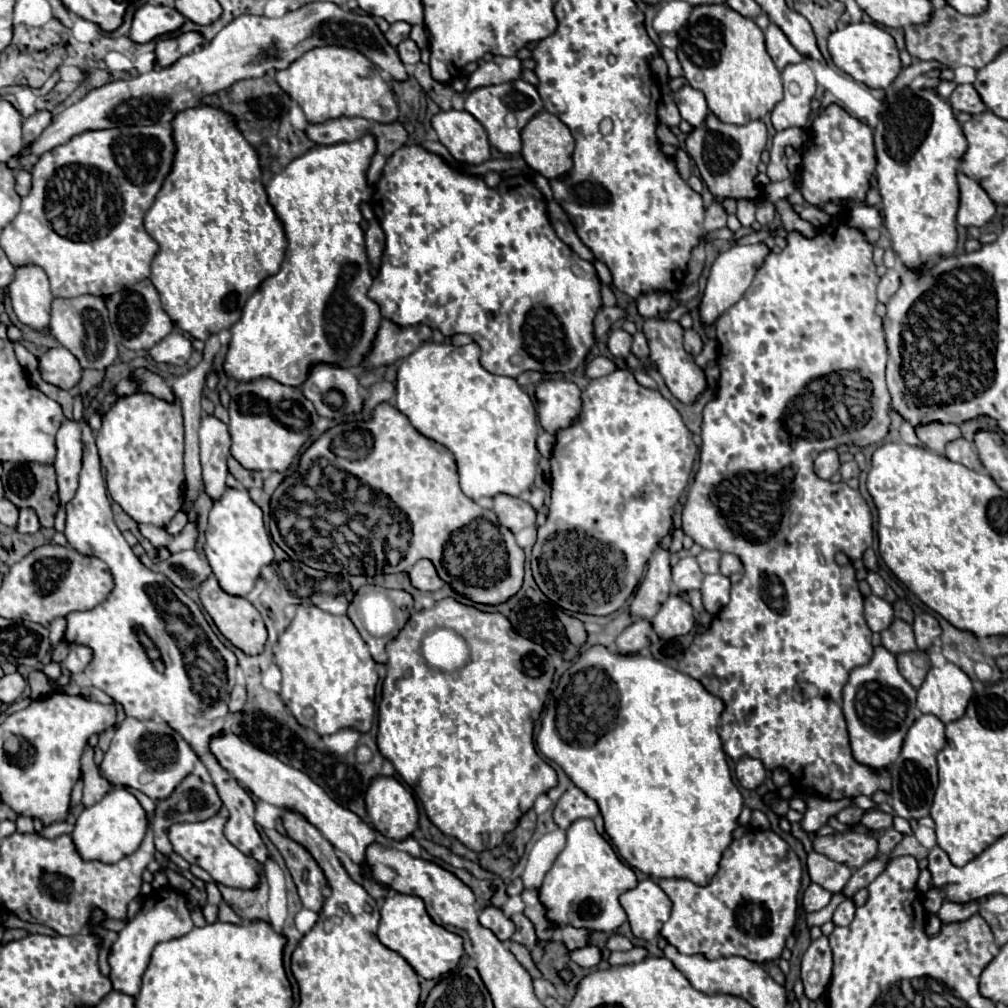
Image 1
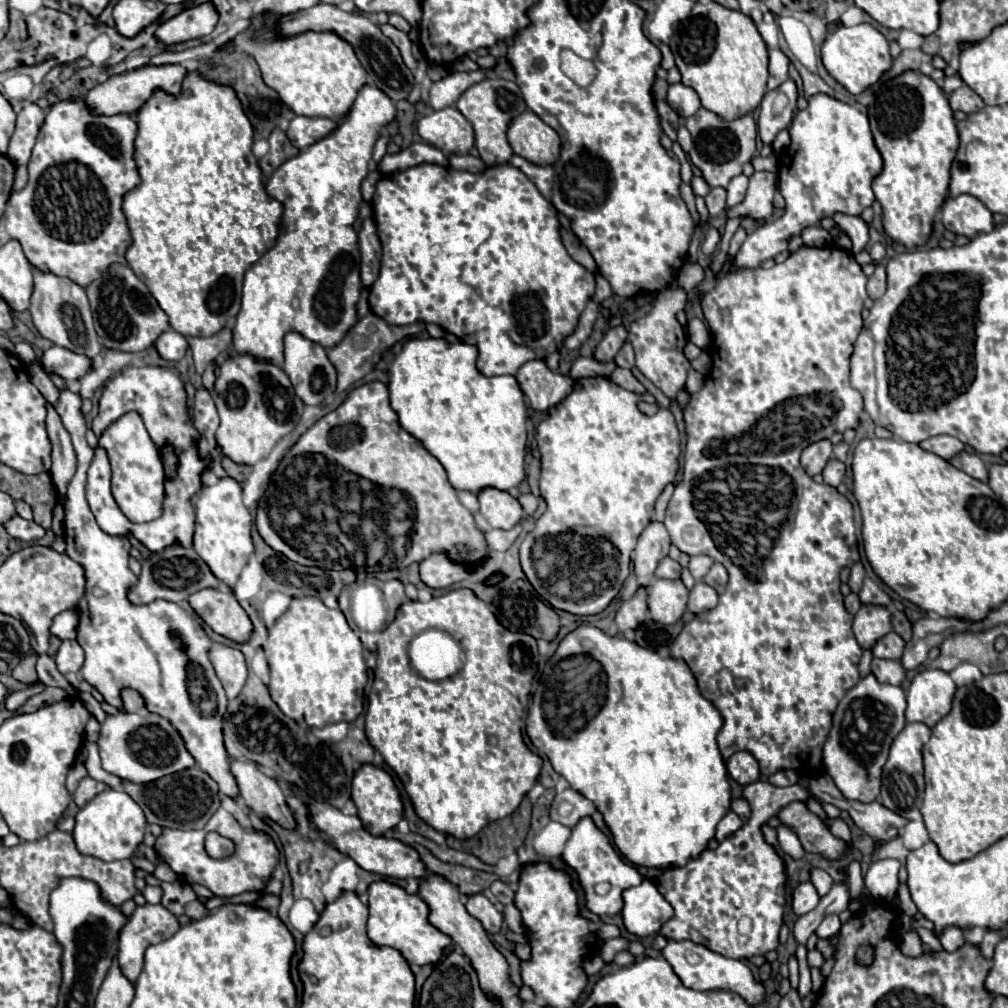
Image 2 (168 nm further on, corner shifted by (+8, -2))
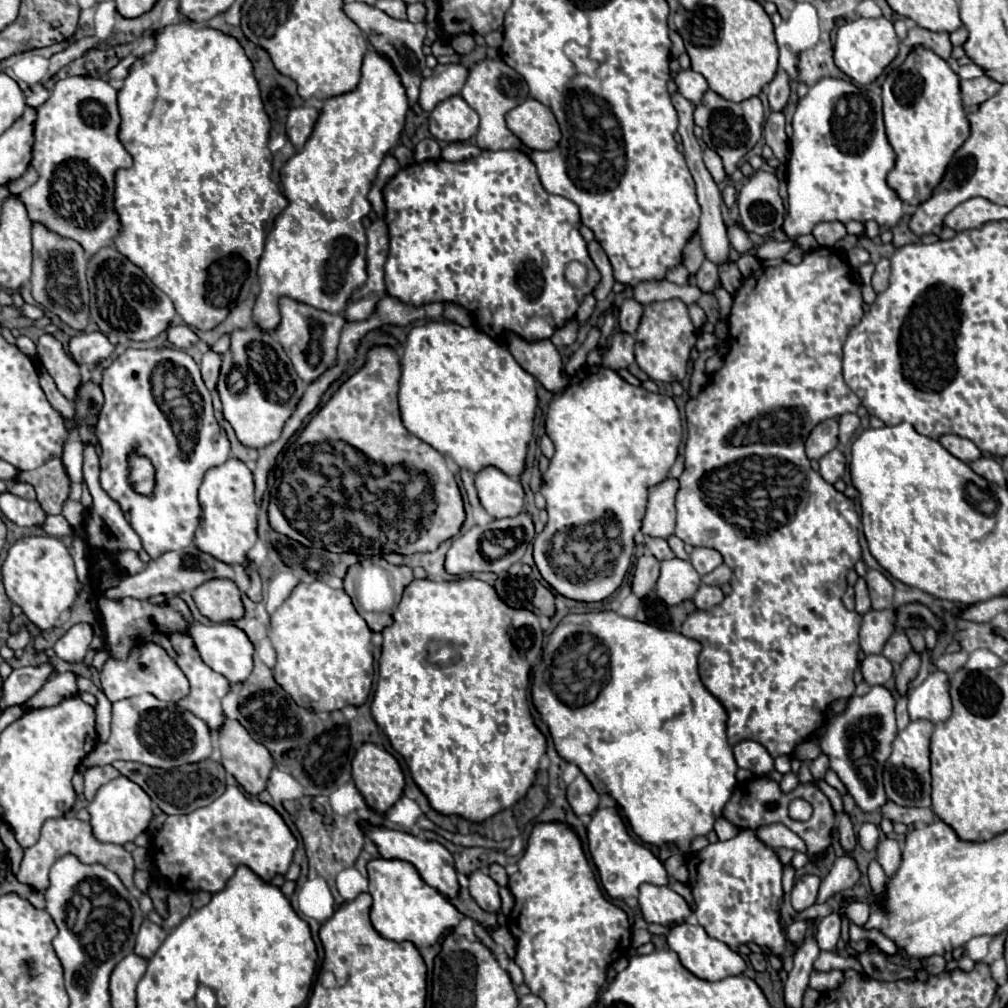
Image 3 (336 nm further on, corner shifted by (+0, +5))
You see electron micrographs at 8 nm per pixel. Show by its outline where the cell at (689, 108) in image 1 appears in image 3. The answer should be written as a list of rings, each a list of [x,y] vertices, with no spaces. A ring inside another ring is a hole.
[[[687,69],[687,71],[679,71],[679,75],[675,77],[675,83],[677,83],[677,89],[683,97],[687,97],[691,103],[699,103],[703,99],[703,93],[709,89],[705,77],[693,69]]]

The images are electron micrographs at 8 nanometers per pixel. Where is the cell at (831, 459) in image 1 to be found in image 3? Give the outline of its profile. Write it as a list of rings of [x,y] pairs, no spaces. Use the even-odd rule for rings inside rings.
[[[827,419],[815,425],[805,441],[805,453],[809,459],[819,459],[837,445],[837,419]]]

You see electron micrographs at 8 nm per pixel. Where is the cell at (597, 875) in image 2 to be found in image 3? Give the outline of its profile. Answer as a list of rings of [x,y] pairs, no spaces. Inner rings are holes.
[[[609,807],[609,809],[597,809],[593,813],[591,823],[587,825],[587,839],[589,839],[589,853],[599,869],[601,885],[613,899],[629,899],[639,895],[641,883],[651,885],[667,885],[667,871],[659,857],[643,843],[637,843],[623,819],[621,819],[621,807]]]

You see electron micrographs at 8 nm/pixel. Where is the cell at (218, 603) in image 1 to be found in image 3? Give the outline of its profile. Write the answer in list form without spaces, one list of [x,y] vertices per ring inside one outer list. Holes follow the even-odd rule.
[[[211,579],[193,589],[193,601],[201,615],[215,623],[237,621],[243,617],[241,591],[229,579]]]

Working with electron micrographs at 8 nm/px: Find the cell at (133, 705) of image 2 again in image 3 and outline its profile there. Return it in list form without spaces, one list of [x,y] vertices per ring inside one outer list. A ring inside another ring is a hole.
[[[141,643],[139,647],[133,647],[129,651],[127,659],[109,659],[101,667],[101,689],[111,703],[139,695],[139,693],[151,693],[161,701],[177,703],[189,693],[189,681],[179,669],[179,665],[175,663],[175,659],[169,657],[161,645]]]

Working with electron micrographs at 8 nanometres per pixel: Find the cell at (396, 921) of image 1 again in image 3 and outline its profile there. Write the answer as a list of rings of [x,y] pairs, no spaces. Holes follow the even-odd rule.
[[[371,859],[367,863],[369,895],[373,897],[371,923],[381,937],[391,941],[411,941],[415,947],[433,945],[447,929],[453,929],[463,919],[463,913],[449,903],[437,889],[429,887],[417,869],[401,859]]]

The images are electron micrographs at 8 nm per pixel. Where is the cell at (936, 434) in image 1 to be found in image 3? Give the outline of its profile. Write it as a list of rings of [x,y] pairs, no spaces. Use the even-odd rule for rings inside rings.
[[[943,435],[943,437],[939,439],[939,443],[941,443],[949,453],[953,453],[955,457],[959,457],[959,459],[965,461],[965,463],[971,463],[971,461],[975,461],[975,459],[979,459],[979,457],[983,455],[971,441],[963,439],[963,437],[957,437],[957,435]]]

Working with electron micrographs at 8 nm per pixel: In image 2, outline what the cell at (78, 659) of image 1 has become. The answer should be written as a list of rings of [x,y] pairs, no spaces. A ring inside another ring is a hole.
[[[63,640],[61,648],[55,656],[57,670],[61,674],[79,672],[79,668],[83,666],[83,660],[85,660],[85,654],[83,654],[83,648],[79,646],[79,642],[77,640]]]

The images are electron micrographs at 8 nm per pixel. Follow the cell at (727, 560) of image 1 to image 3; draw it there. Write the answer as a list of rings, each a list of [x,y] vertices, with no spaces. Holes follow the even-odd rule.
[[[723,563],[723,565],[719,565],[717,569],[713,569],[711,573],[707,573],[707,575],[703,575],[701,577],[701,581],[705,583],[705,585],[725,585],[725,583],[729,583],[729,579],[731,579],[731,569]]]

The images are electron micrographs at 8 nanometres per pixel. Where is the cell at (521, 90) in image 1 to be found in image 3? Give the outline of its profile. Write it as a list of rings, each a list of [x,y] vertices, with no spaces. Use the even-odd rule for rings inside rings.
[[[481,59],[469,69],[469,77],[461,89],[461,97],[469,103],[471,109],[477,109],[479,115],[479,131],[477,145],[479,149],[499,151],[499,149],[519,149],[521,141],[507,129],[505,113],[517,105],[521,105],[529,97],[527,83],[515,69],[511,69],[503,59]]]

